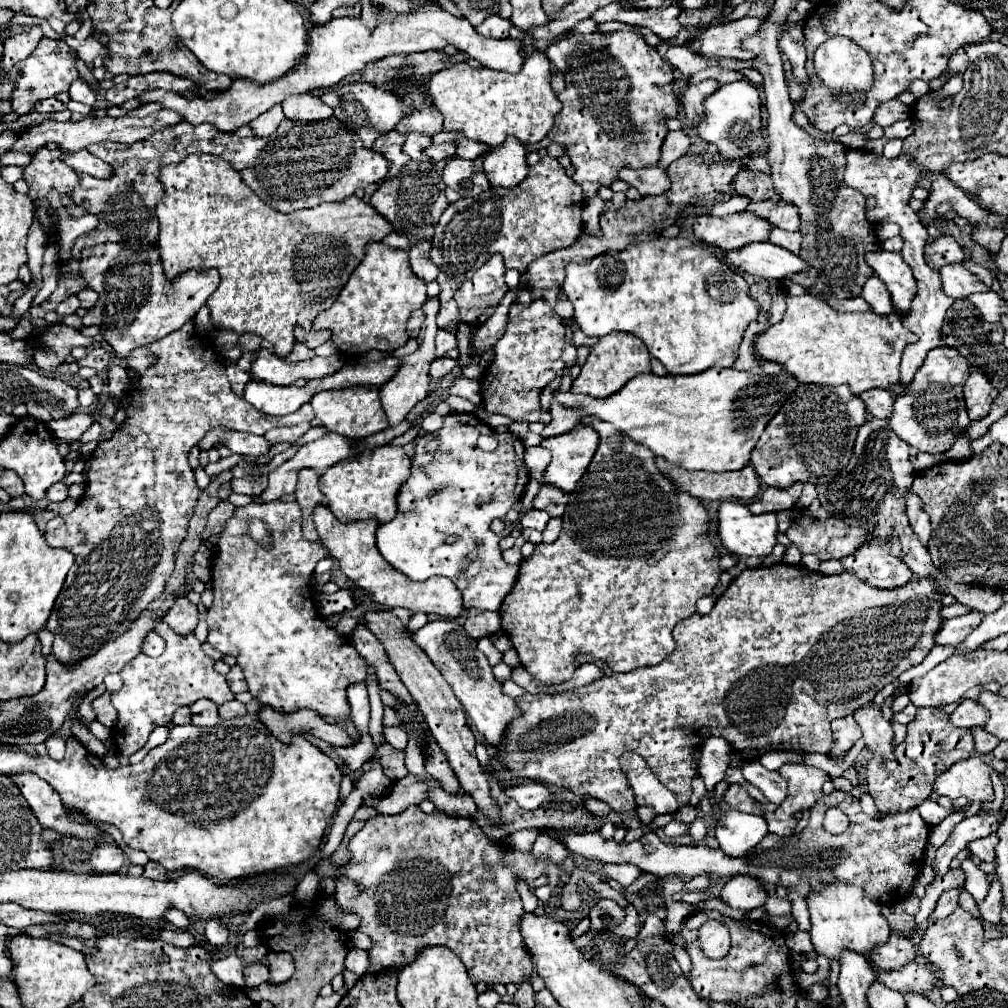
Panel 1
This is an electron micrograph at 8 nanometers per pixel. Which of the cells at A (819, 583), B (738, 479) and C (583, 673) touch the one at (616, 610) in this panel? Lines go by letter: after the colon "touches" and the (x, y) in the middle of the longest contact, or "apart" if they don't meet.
A: touches (665, 657)
B: touches (674, 484)
C: touches (572, 674)

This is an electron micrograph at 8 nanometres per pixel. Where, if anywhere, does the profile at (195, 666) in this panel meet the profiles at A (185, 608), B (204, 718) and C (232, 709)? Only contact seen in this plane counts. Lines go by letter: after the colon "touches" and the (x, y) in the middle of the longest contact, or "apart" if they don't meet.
A: touches (175, 631)
B: touches (206, 699)
C: touches (226, 701)

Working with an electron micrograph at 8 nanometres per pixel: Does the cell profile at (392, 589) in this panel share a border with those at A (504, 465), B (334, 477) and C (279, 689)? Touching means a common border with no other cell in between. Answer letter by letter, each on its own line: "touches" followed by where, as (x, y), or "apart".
A: touches (410, 577)
B: touches (349, 521)
C: touches (324, 547)

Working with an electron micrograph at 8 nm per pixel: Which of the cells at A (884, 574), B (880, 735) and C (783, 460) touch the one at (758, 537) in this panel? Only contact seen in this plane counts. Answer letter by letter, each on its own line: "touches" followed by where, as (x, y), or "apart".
A: apart
B: apart
C: apart

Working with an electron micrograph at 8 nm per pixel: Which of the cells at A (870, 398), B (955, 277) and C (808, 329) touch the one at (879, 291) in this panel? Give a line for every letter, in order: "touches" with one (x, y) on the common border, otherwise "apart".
A: apart
B: apart
C: touches (881, 315)

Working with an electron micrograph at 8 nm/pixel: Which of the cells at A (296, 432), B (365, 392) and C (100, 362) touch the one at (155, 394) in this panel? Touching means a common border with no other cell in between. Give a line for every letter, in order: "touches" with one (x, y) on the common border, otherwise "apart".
A: touches (287, 425)
B: touches (312, 409)
C: apart

